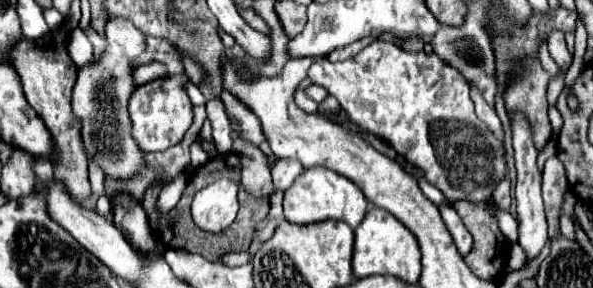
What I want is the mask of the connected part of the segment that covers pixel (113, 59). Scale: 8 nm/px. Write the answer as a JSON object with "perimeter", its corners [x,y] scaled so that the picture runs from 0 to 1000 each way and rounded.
{"perimeter":[[[191,59],[177,80],[180,170],[160,233],[137,233],[133,281],[123,309],[123,378],[140,420],[140,497],[147,538],[157,538],[184,615],[221,615],[241,580],[241,524],[221,490],[221,413],[214,351],[228,309],[224,240],[228,205],[245,170],[245,122],[207,59]]]}

